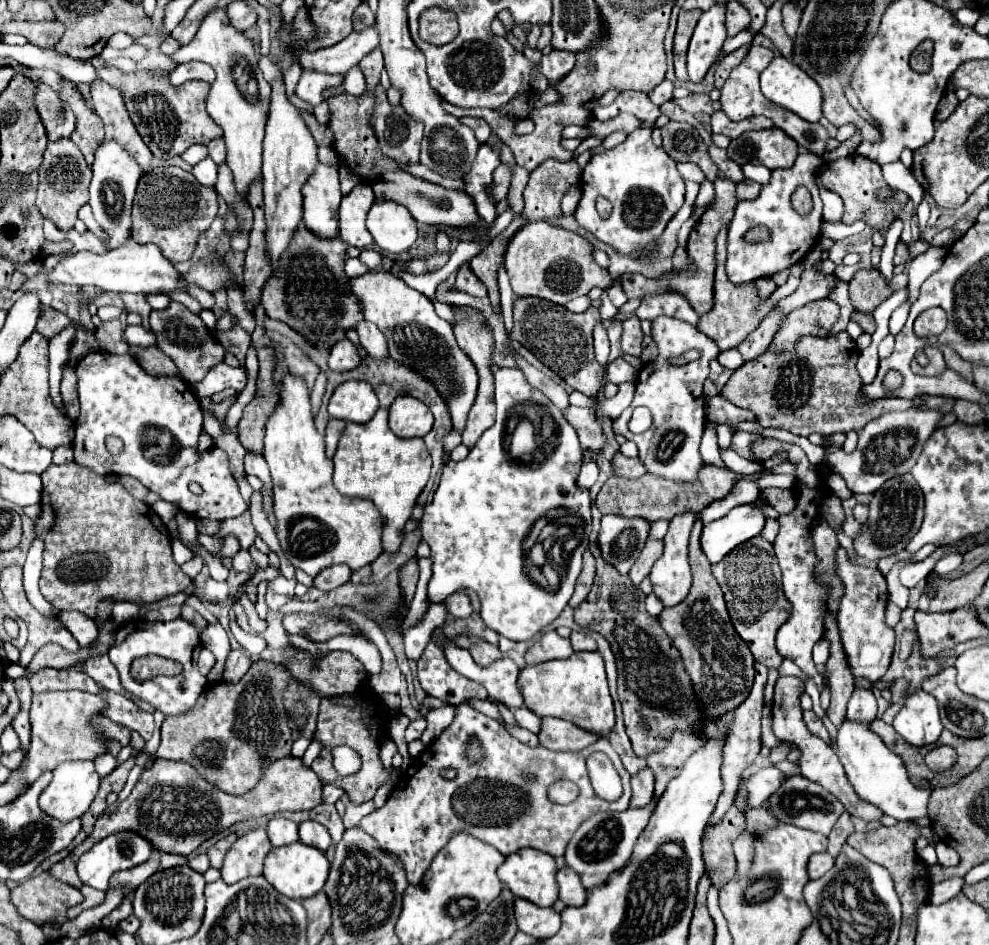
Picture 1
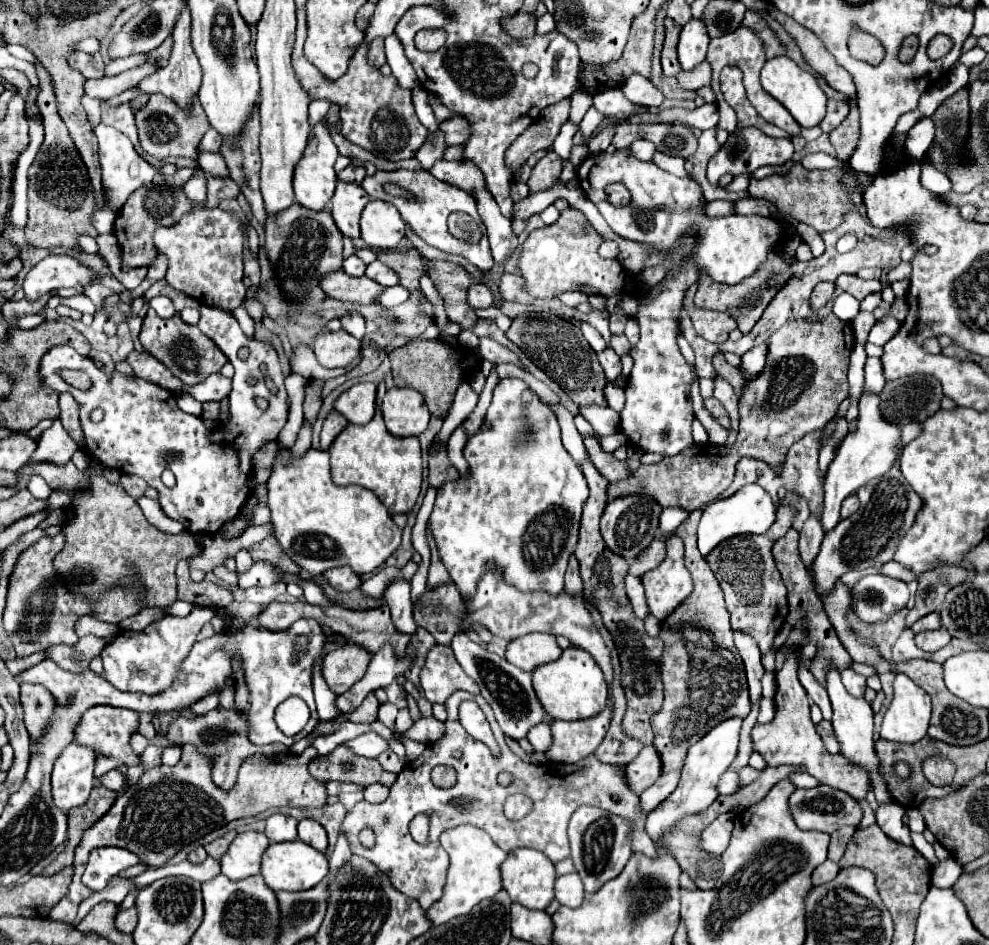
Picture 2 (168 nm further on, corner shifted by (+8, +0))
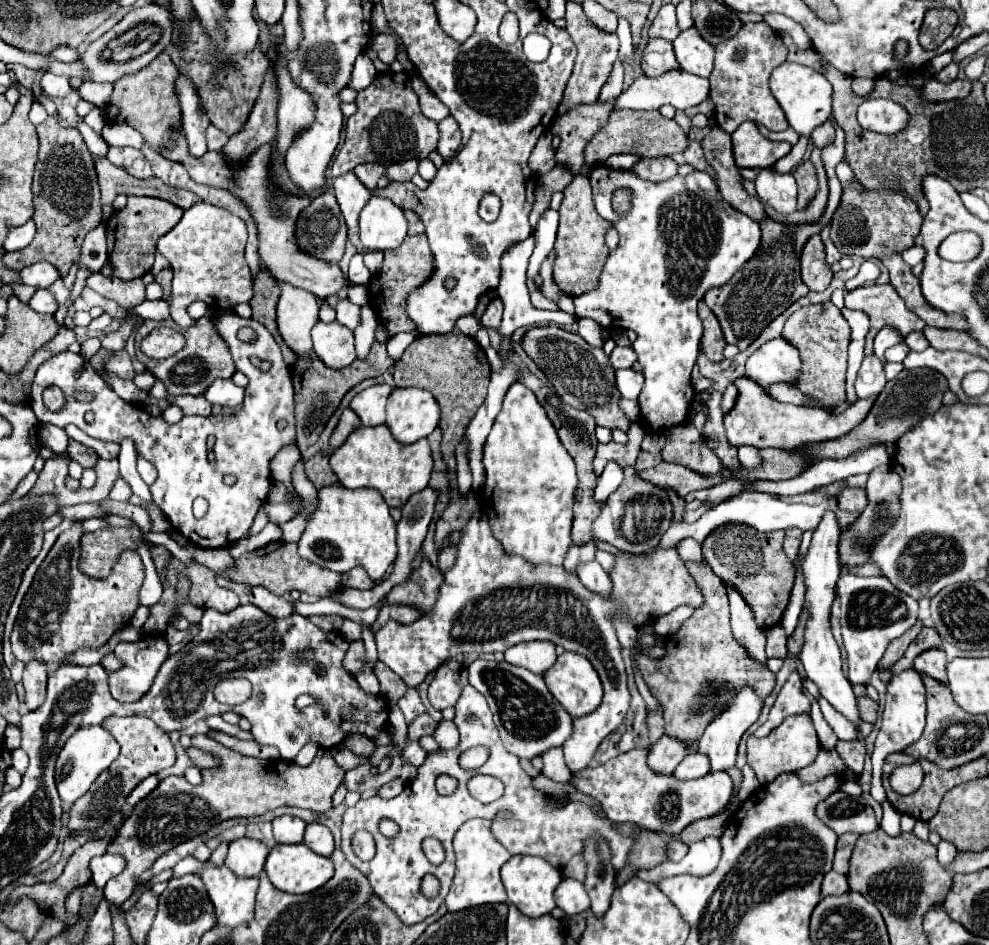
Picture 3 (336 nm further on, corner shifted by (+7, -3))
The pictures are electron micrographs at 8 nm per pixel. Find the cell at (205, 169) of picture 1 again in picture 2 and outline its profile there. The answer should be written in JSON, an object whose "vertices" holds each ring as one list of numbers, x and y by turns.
{"vertices":[[200,168,196,170,196,176,190,178,184,184,184,192,194,202,194,208,186,216,182,216,182,220,176,222,174,226,158,228,154,232,156,250,168,258,166,280,168,280,168,284,172,288,192,296,194,300,198,300,204,306,216,306,216,308,232,312,238,306,242,306,242,302,246,298,246,286,242,284,242,276,244,276,244,260,242,260,244,224,242,224,242,220,238,216,232,216,230,212,206,206,206,178,204,178,204,172]]}

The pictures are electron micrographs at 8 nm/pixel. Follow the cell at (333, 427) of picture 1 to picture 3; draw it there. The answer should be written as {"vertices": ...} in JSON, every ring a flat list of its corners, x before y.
{"vertices":[[345,409,343,415,341,415,341,419,339,419,339,423,337,423,337,427,335,427,333,433,331,433,329,445,331,445,333,449,337,449,357,427,361,427,359,417,357,417,351,409]]}

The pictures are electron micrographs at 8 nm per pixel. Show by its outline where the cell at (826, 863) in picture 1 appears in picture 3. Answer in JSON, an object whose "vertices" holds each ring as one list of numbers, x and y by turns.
{"vertices":[[829,871,823,877,823,885,821,885,821,893,823,895,839,895,839,893,843,893,847,889,849,889,849,885,847,885,847,877,845,875]]}

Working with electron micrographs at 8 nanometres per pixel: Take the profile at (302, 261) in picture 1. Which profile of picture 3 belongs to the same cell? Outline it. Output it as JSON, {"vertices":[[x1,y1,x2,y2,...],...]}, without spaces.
{"vertices":[[333,193,313,197,309,207,305,207,299,213,297,227,295,227,295,241,297,241,301,251,305,251,307,255,311,255,315,259,321,259,327,263,339,263,341,261,341,257,345,253,347,225,343,223,343,215,339,211,339,205,337,205]]}

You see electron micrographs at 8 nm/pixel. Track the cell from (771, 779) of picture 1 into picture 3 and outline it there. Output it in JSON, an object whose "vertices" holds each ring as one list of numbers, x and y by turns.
{"vertices":[[647,749,627,751,595,769,583,769,573,773,571,785,585,795,595,797,609,819,617,823,639,823,643,829,663,831,663,833,679,833,689,823,711,817,719,813,731,797,733,783,725,771,713,771,701,779,693,779,687,783,679,783,671,779,671,775,655,775,647,763]]}

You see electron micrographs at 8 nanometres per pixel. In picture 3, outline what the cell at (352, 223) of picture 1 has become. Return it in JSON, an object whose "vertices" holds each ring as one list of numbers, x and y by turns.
{"vertices":[[345,173,333,179,333,193,337,197,347,227,355,229,361,209,371,199,371,191,363,187,363,183,359,183,359,179,353,173]]}

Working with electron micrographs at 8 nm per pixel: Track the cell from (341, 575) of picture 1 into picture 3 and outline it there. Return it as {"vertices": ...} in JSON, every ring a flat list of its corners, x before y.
{"vertices":[[353,567,351,571,343,573,341,583,345,587,355,587,355,589,371,589,375,585,375,581,371,581,369,575,361,567]]}

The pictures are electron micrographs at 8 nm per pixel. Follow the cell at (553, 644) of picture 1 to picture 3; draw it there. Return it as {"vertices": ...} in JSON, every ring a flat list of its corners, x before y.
{"vertices":[[527,641,517,643,505,651,505,661,511,665,525,667,533,673,545,673,549,667,553,667,557,659,555,645,551,641]]}

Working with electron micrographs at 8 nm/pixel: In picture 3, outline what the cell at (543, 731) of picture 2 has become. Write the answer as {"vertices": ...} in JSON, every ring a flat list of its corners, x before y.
{"vertices":[[553,747,553,749,547,749,547,753,543,753,543,775,559,783,569,783,571,771,565,765,561,747]]}

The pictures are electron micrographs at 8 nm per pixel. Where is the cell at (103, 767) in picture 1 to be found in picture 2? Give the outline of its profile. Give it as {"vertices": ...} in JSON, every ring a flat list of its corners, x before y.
{"vertices":[[112,770,112,772,104,774,104,778,100,780,100,784,106,786,106,788,110,788,110,790,114,790,114,792,122,792,124,786,128,786,128,776,122,774,120,770]]}

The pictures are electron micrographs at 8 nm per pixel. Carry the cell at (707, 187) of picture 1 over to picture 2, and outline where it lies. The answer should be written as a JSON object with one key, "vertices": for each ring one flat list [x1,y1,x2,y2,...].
{"vertices":[[738,128,728,136,728,142,720,148,720,152,710,160,708,164,708,180,712,184,718,184,718,178,724,174,742,174,742,172,754,172,756,168,762,166,774,166,774,164,784,164,792,158,794,148,792,142,786,138,770,138,764,132,756,128]]}

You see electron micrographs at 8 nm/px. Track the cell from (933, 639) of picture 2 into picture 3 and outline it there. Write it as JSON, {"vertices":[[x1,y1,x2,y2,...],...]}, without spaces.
{"vertices":[[929,649,929,651,923,651,917,659,915,659,915,669,933,677,933,679,939,679,943,683,947,683,947,671,945,671,945,651,943,649]]}

